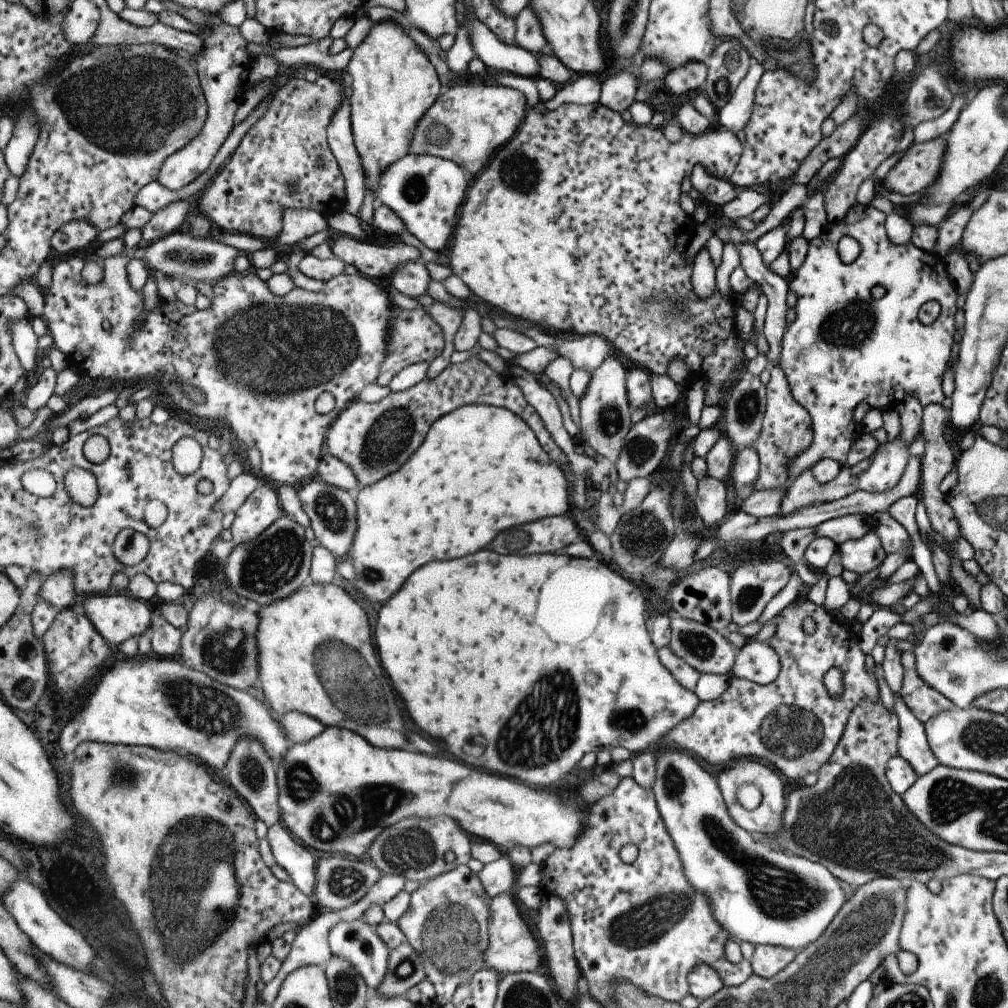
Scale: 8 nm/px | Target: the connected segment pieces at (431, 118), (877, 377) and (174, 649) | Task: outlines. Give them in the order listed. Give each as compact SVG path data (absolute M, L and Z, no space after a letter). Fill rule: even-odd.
M495 84L455 86L451 90L445 90L431 112L427 112L427 116L421 120L411 146L411 154L453 160L461 168L477 176L487 166L491 156L519 134L521 122L525 122L529 108L529 98L521 90Z
M867 204L865 216L857 224L851 224L851 226L847 226L845 222L829 224L825 230L821 230L817 238L809 242L803 264L791 274L787 282L789 292L797 296L797 304L793 308L797 318L791 326L787 324L785 328L777 366L783 370L787 378L793 400L801 404L801 408L805 408L811 416L813 442L803 454L799 454L787 464L789 480L779 490L751 492L743 500L739 512L745 512L747 516L753 516L753 518L777 516L779 504L785 496L787 486L793 480L797 480L797 476L805 472L805 468L815 466L819 460L831 458L831 460L837 460L841 466L845 464L849 448L863 434L863 428L851 420L853 410L859 402L867 402L871 410L883 412L889 408L897 408L907 396L915 396L923 408L929 404L941 404L945 400L941 392L941 378L947 370L951 344L955 342L955 328L953 328L953 316L957 312L955 286L947 274L947 266L941 256L937 256L935 252L917 250L911 242L905 246L893 244L887 238L883 222L885 222L885 214ZM841 236L851 236L861 246L859 258L853 260L851 264L843 264L837 256L837 242ZM873 286L885 288L885 294L879 300L871 298ZM927 300L937 300L941 306L941 312L933 324L923 326L917 320L917 310Z
M155 608L155 620L153 626L149 628L149 634L153 638L153 648L155 648L155 656L159 658L173 658L175 654L181 652L181 644L183 644L183 634L177 626L173 626L163 610Z

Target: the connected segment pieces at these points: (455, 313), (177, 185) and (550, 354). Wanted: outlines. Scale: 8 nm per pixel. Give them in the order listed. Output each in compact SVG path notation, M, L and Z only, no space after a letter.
M435 302L431 308L427 308L427 312L443 326L445 330L445 336L447 336L447 344L449 344L449 350L445 350L443 356L439 356L433 364L431 364L431 370L429 370L429 378L435 380L439 378L449 366L451 366L451 354L457 350L457 332L461 330L461 324L463 324L463 318L465 318L465 310L457 310L449 304L443 304L443 302Z
M221 24L215 28L205 28L205 32L207 32L207 36L203 36L205 46L195 58L197 58L197 68L199 68L199 76L203 82L203 90L205 90L207 102L209 102L209 118L207 118L207 126L203 128L203 134L199 138L195 138L187 148L183 148L175 156L171 156L165 162L163 170L159 172L157 182L161 182L165 188L169 188L173 192L181 192L183 188L191 186L211 168L215 156L221 152L223 144L227 142L227 138L231 136L231 132L237 126L237 122L235 122L237 110L247 100L247 80L243 78L243 74L249 68L253 68L253 64L257 62L251 56L249 42L241 34L239 26Z
M537 348L537 350L529 352L529 354L517 354L517 356L513 358L513 364L507 362L507 366L505 366L503 370L511 370L511 366L521 366L521 368L527 368L529 372L533 372L533 374L537 376L537 380L541 382L541 386L545 386L545 388L549 390L549 394L553 396L553 400L555 400L555 404L557 404L557 410L559 410L559 414L561 414L563 430L573 438L575 434L579 434L579 428L577 428L577 426L573 424L573 420L571 420L569 406L567 406L567 402L563 400L559 386L547 382L545 374L543 374L545 368L547 368L547 364L553 362L555 358L557 358L557 354L555 354L553 350L549 350L549 348Z

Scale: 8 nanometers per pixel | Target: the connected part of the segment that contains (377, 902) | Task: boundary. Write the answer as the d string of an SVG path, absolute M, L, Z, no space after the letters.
M385 874L385 876L375 884L375 888L371 888L369 896L367 896L361 904L355 904L355 906L351 906L351 908L347 908L347 910L341 910L341 912L323 910L321 914L317 914L317 916L315 916L309 924L305 924L305 928L299 932L297 940L293 942L293 950L291 950L289 958L285 960L281 972L277 974L277 978L275 978L273 982L267 984L267 988L265 988L265 992L263 992L263 996L261 996L259 1000L267 1002L267 1004L273 1004L273 1002L277 1002L277 998L279 998L279 994L281 994L281 982L285 982L291 974L295 974L297 970L307 968L307 966L327 966L327 962L333 958L333 948L329 946L331 928L335 928L335 926L341 924L341 922L349 922L349 924L351 924L351 922L357 922L357 920L361 918L363 908L365 908L365 910L367 910L369 906L381 906L381 908L385 908L391 900L395 900L395 898L403 892L403 888L405 888L405 880L407 880L407 878L403 878L403 876L399 876L399 874L395 874L395 876Z

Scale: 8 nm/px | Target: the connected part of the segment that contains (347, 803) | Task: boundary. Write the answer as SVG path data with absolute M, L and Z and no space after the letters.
M327 728L323 734L307 744L291 746L285 760L279 762L279 788L281 788L281 812L283 824L293 836L301 838L305 844L323 852L345 852L351 856L369 858L371 844L389 826L399 824L407 818L433 820L435 816L453 816L467 832L483 838L485 842L495 842L507 852L513 846L525 846L533 850L545 842L555 844L555 848L571 848L581 836L583 814L575 800L561 800L555 794L527 788L527 784L513 778L505 778L483 770L469 768L457 760L437 758L421 752L407 750L387 750L369 744L369 740L349 728Z

